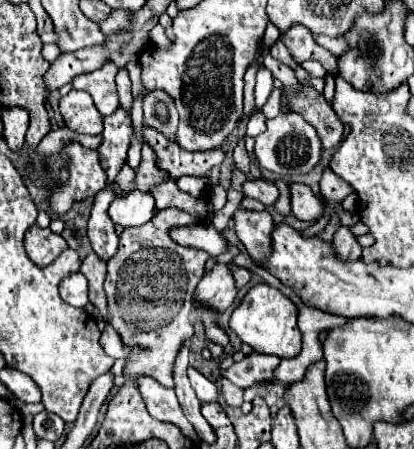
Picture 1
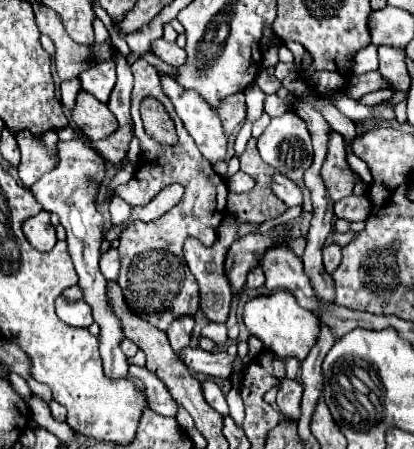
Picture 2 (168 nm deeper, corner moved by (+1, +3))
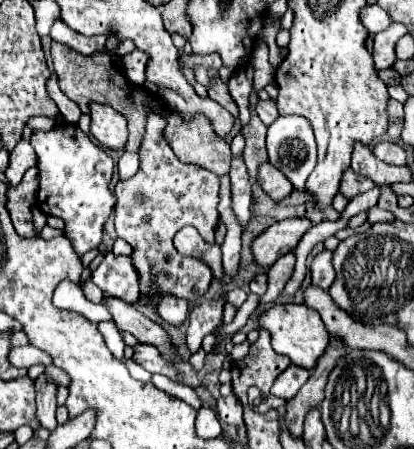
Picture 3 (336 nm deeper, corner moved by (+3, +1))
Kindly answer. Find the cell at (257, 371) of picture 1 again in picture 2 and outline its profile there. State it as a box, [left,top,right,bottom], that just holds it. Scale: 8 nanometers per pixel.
[182,348,234,378]

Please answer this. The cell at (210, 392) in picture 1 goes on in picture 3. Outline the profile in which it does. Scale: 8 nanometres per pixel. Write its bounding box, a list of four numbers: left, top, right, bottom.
[216,394,244,426]

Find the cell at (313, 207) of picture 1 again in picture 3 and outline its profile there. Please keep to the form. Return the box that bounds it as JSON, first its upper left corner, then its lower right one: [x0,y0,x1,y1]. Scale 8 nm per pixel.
[258,162,292,202]

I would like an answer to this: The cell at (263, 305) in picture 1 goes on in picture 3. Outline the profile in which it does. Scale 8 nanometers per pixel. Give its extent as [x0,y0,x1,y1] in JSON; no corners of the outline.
[260,304,330,370]

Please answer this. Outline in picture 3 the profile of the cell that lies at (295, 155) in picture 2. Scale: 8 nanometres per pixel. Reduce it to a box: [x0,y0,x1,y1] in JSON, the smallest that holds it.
[266,116,316,190]

